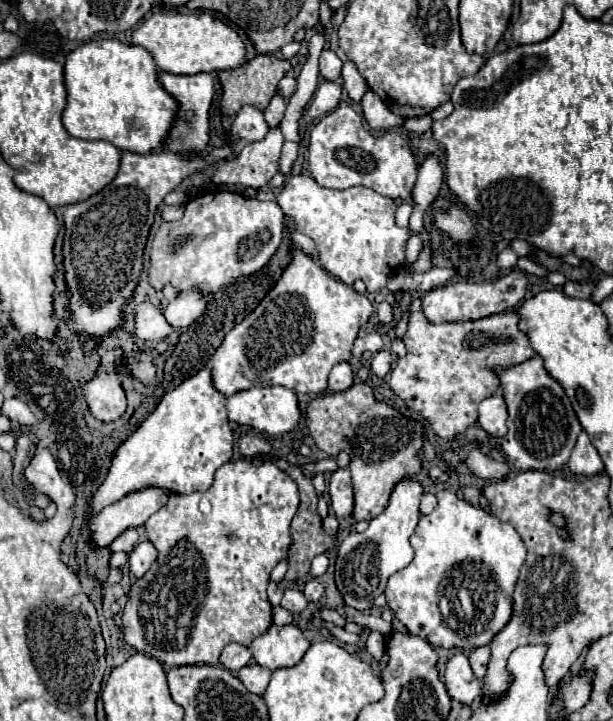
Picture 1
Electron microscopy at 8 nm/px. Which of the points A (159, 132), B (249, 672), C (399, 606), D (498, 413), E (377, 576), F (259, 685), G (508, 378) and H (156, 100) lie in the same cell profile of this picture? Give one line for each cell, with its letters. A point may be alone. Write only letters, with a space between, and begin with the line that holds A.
A H
B F
C
D
E
G

